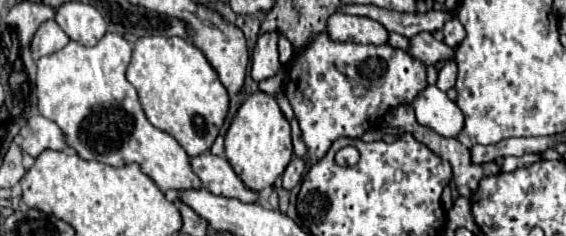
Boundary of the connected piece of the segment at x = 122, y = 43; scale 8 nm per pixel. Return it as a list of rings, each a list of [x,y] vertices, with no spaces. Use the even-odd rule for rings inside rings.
[[[106,33],[94,47],[84,47],[76,41],[70,41],[58,53],[46,55],[38,59],[38,77],[36,77],[36,93],[38,93],[38,109],[40,115],[58,123],[66,135],[66,143],[82,157],[94,159],[112,167],[124,167],[128,163],[138,163],[140,169],[154,179],[154,183],[166,189],[192,189],[200,187],[200,179],[190,167],[190,157],[178,145],[178,141],[166,131],[156,129],[144,115],[142,105],[138,101],[136,89],[126,79],[126,67],[130,63],[132,47],[118,33]]]

